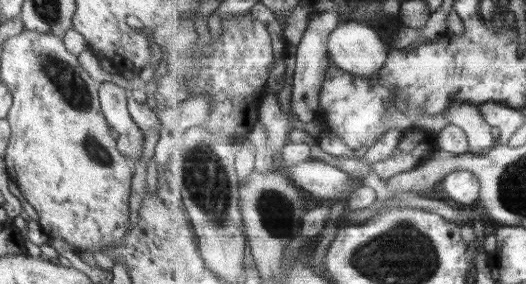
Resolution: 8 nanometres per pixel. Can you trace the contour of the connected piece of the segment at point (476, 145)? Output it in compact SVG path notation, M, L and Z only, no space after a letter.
M459 103L446 113L453 125L462 127L468 133L472 142L472 152L487 154L493 147L502 143L501 139L494 135L494 126L480 113L478 104Z

